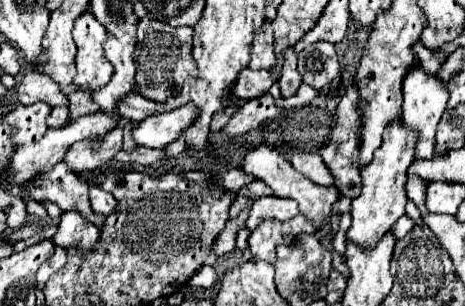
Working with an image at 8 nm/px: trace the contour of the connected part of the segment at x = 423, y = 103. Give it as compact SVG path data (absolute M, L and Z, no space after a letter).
M413 66L403 82L403 126L417 132L417 144L415 144L415 160L431 160L435 156L435 128L445 112L449 94L445 92L445 86L435 78L427 76L421 66Z

